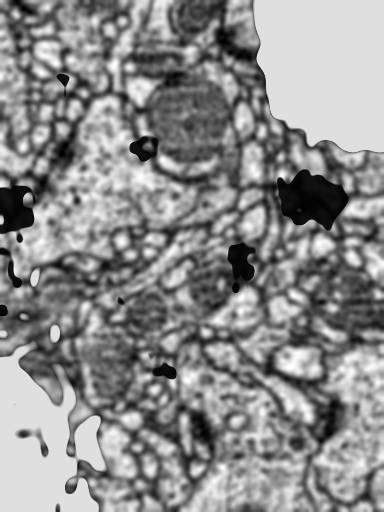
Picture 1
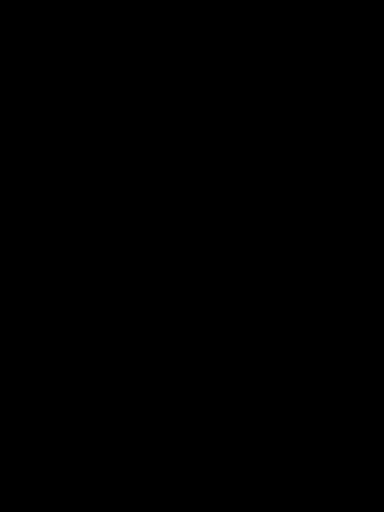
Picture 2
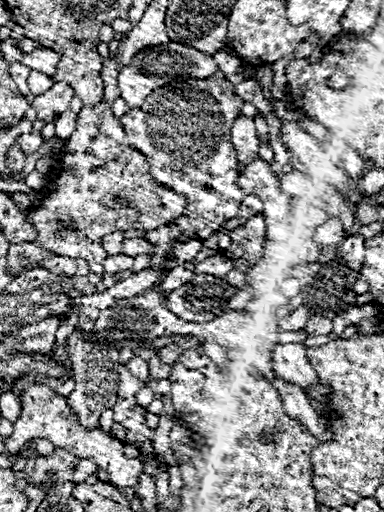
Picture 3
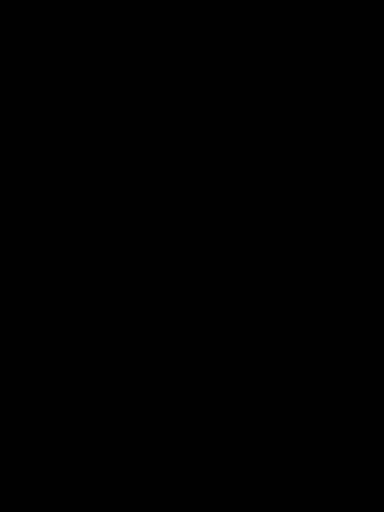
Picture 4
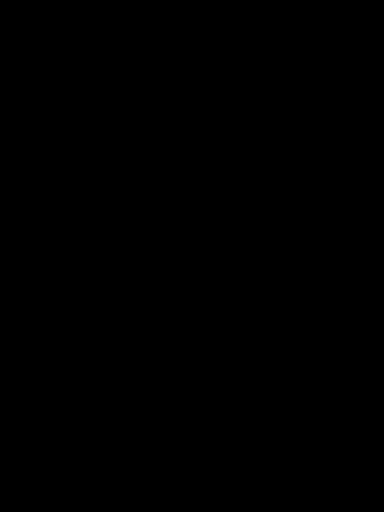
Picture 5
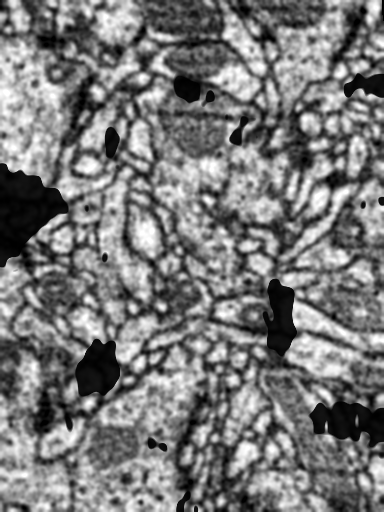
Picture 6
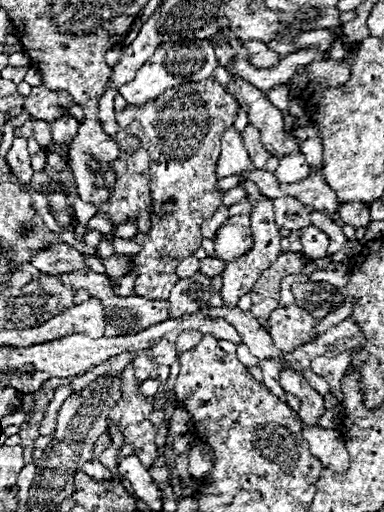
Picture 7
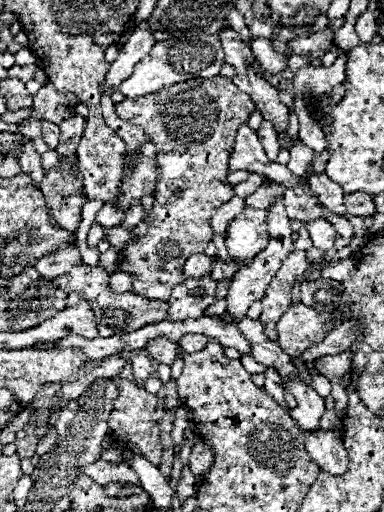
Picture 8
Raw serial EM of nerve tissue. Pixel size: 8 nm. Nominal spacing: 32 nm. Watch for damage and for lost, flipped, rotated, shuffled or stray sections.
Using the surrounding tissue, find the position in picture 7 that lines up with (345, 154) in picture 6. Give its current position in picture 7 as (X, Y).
(30, 157)

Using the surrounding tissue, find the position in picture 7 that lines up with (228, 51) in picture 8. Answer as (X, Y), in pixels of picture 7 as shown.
(217, 54)

